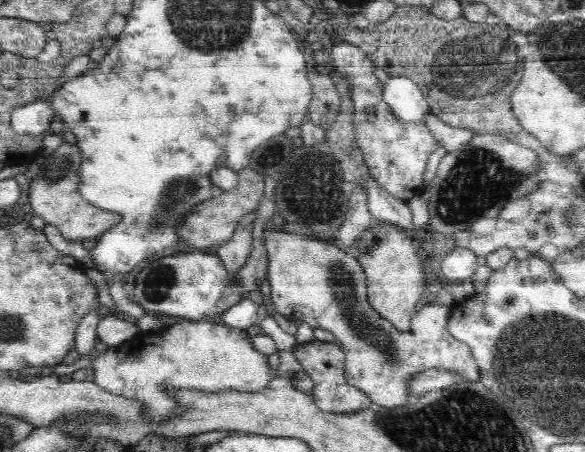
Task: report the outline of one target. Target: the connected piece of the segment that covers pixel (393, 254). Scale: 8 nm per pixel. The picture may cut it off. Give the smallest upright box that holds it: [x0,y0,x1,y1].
[359,224,427,332]

